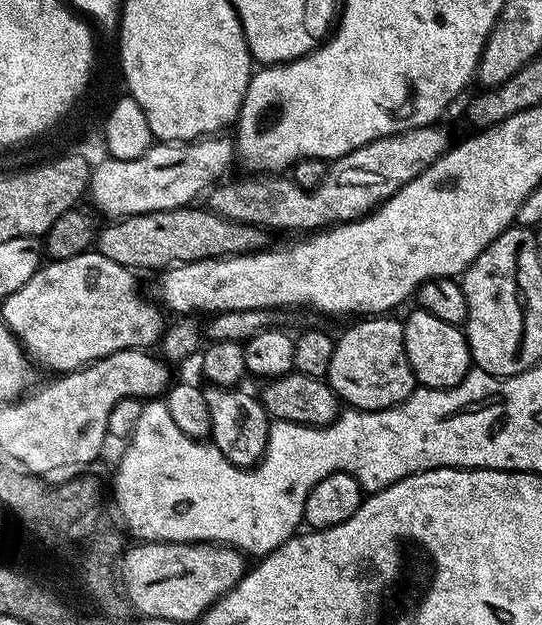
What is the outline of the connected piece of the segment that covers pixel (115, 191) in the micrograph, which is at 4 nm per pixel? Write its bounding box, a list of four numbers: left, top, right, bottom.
[88,135,236,219]

